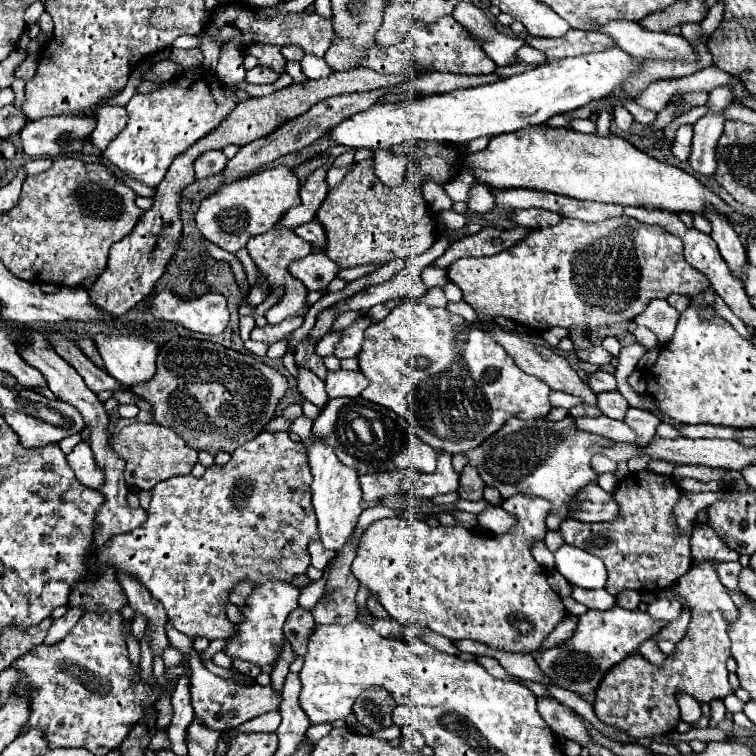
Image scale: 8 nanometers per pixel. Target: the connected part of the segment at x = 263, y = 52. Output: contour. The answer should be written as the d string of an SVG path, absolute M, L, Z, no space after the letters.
M251 44L245 48L245 54L253 54L259 58L259 64L265 64L277 72L285 72L285 58L277 46L267 44Z

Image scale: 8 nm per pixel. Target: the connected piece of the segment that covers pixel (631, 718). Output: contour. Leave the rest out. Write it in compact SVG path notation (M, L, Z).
M703 562L693 566L669 590L675 596L684 597L693 614L683 640L677 642L675 652L665 658L663 666L651 664L639 652L629 654L629 658L621 660L617 668L611 668L605 674L593 702L593 710L601 722L615 726L633 738L657 738L675 730L679 722L679 692L693 696L699 704L723 700L725 696L733 694L727 680L729 672L725 668L725 662L731 656L727 626L739 618L739 610L731 602L727 588L719 582L715 564Z

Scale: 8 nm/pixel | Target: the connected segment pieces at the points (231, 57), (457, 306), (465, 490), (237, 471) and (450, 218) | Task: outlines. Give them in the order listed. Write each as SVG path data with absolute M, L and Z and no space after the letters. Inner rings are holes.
M235 44L225 46L221 50L217 68L215 68L215 76L223 82L223 84L233 84L233 86L241 86L245 84L245 66L243 66L243 54L237 50Z
M465 300L449 302L449 304L447 304L447 310L449 310L451 314L459 314L459 316L463 316L467 322L475 322L475 320L477 320L477 312L473 312L473 308L471 308Z
M465 466L461 472L461 478L459 478L459 490L457 490L459 496L463 500L481 500L483 488L485 488L485 482L481 480L477 468Z
M263 432L257 440L251 440L249 444L243 444L241 448L237 448L231 454L231 460L227 466L217 466L213 464L211 468L207 468L203 478L195 478L195 476L173 476L165 482L159 482L153 490L151 490L151 504L147 508L147 520L145 524L141 524L141 528L125 534L125 536L115 536L105 552L97 552L97 564L111 564L115 568L129 568L147 588L149 592L165 606L165 612L169 616L169 622L183 634L187 636L205 636L207 640L215 640L215 638L229 638L235 632L235 626L229 622L227 618L227 604L229 604L229 594L235 588L237 582L241 580L251 580L255 586L267 582L267 580L279 580L279 582L291 582L293 578L305 574L307 566L309 566L309 552L307 552L307 544L313 540L319 540L319 532L317 532L317 518L313 516L313 504L309 500L309 480L311 480L311 472L309 472L309 464L305 464L305 452L301 452L301 444L293 442L289 438L287 432Z
M443 210L439 214L448 230L459 230L466 223L466 214L459 214L453 210Z

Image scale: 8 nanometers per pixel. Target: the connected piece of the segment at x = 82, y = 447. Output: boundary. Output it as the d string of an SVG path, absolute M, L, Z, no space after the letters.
M79 442L79 444L75 446L75 450L67 456L67 462L69 462L69 466L73 468L77 480L79 480L83 486L99 488L99 486L103 484L103 470L97 468L89 444Z

